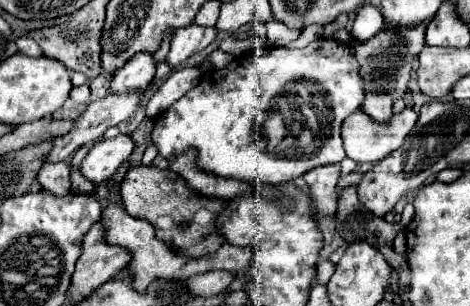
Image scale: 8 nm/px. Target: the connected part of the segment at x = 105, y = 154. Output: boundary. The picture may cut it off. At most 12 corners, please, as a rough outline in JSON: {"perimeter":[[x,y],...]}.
{"perimeter":[[130,135],[98,141],[82,161],[92,183],[108,181],[132,159]]}

